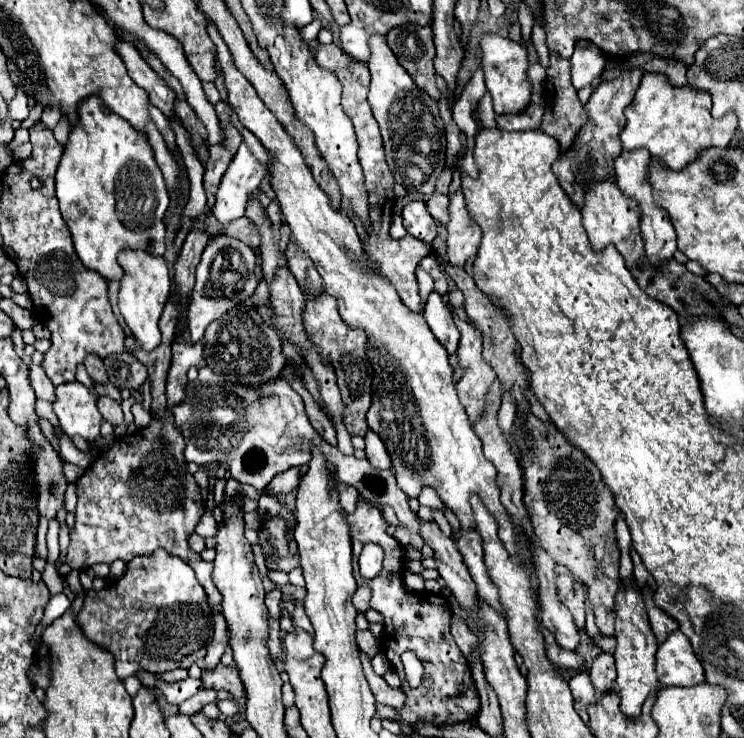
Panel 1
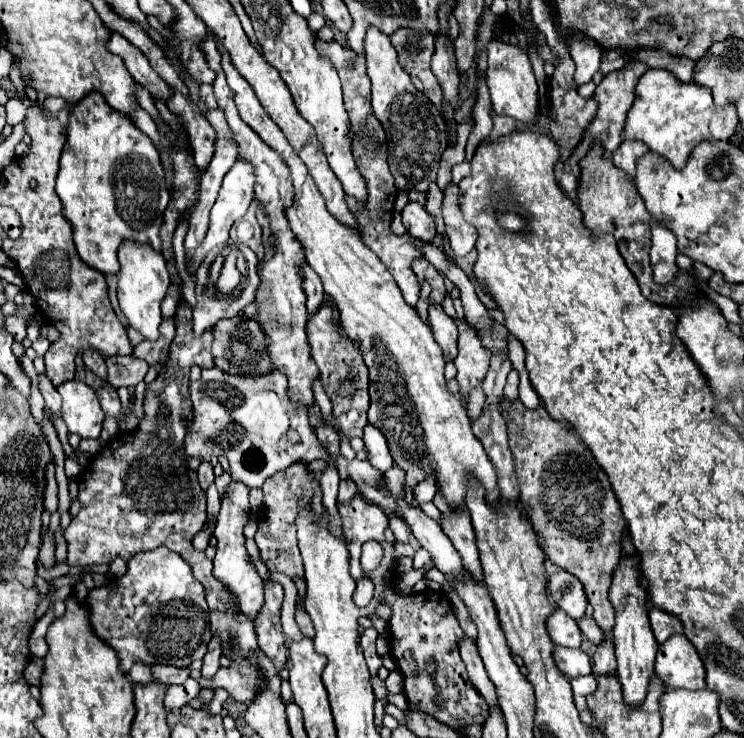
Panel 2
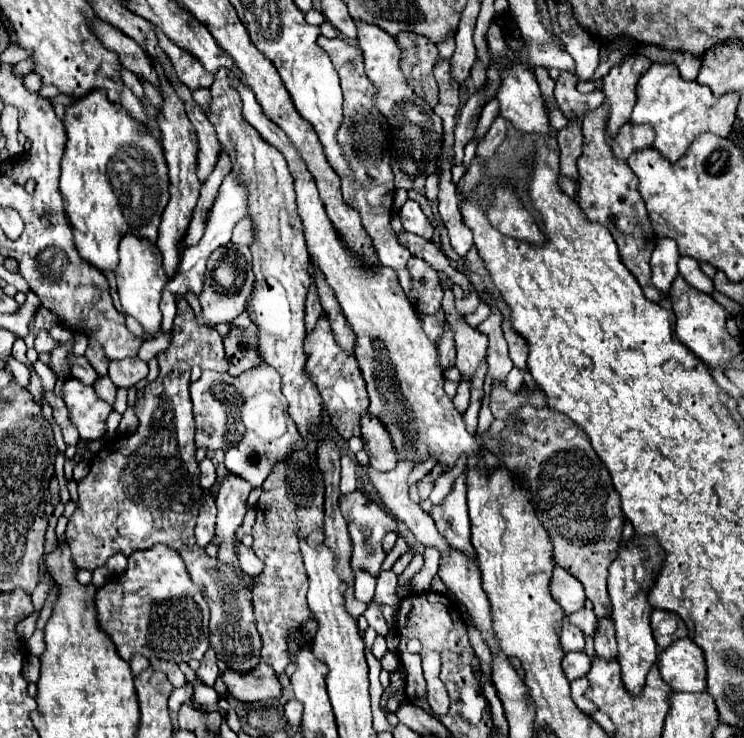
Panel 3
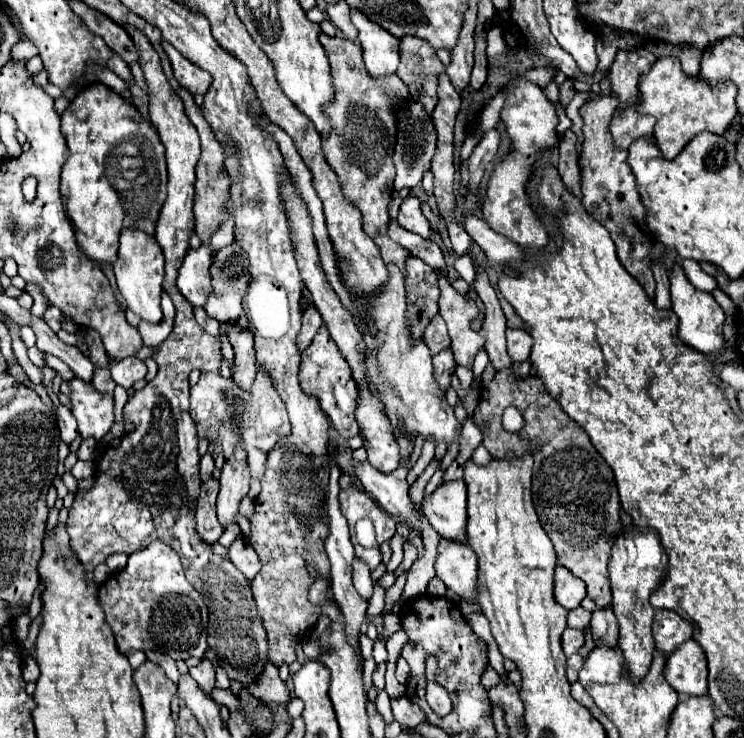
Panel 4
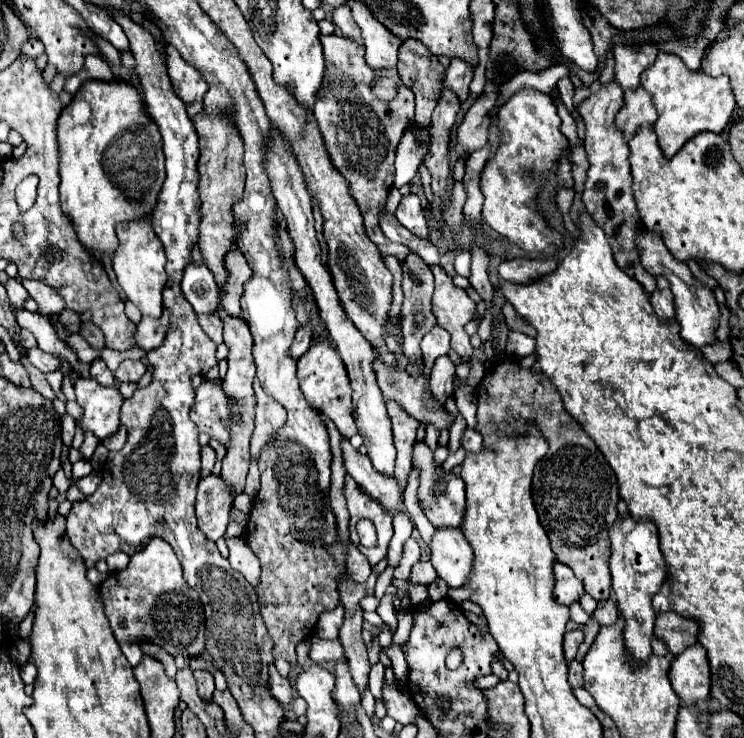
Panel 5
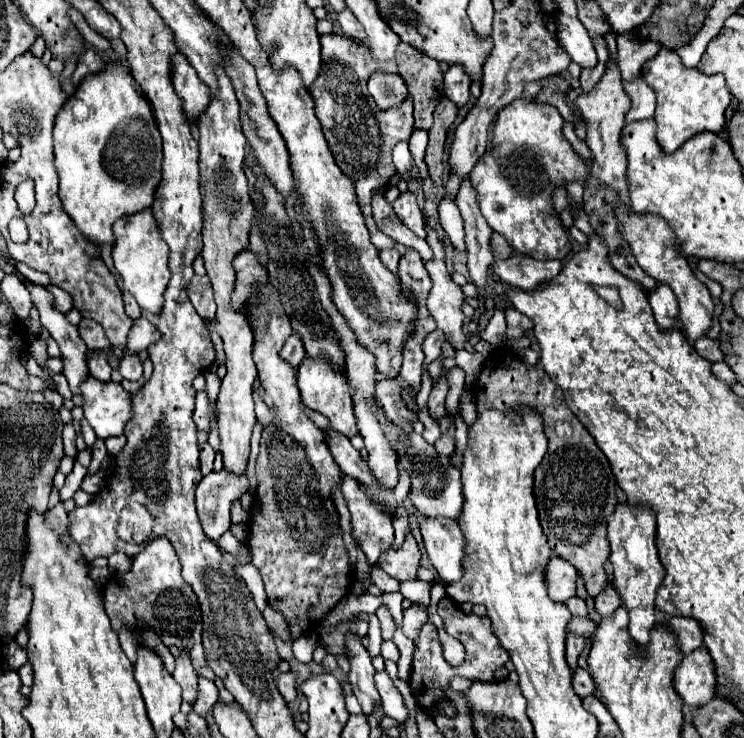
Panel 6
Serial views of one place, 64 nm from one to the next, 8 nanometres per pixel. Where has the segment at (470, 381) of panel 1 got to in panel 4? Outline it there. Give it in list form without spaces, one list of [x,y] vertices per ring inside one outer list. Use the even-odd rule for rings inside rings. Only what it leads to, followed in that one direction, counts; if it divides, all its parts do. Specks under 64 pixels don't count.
[[[438,272],[438,286],[438,314],[448,326],[454,358],[460,366],[472,366],[476,352],[484,344],[484,338],[470,330],[470,322],[478,316],[478,306],[468,298],[468,294],[456,292],[442,272]]]

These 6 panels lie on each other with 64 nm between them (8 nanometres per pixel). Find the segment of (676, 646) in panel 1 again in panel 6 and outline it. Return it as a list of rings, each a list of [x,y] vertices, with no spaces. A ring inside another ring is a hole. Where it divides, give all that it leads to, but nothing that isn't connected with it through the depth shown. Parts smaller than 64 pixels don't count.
[[[706,646],[684,656],[676,668],[674,686],[686,706],[698,708],[716,696],[716,672],[714,660]]]

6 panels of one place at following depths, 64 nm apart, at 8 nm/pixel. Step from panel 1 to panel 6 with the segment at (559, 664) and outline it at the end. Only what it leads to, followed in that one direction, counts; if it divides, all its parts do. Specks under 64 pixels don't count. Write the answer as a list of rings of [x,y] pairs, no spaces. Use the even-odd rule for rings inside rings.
[[[576,668],[574,670],[574,690],[576,690],[576,694],[580,698],[586,698],[586,696],[592,696],[594,694],[594,680],[582,668]]]

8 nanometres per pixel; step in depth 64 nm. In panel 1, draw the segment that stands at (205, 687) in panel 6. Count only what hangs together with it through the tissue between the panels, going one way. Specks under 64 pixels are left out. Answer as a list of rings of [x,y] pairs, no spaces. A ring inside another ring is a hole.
[[[216,614],[214,616],[214,622],[216,622],[216,628],[214,628],[214,636],[212,636],[212,642],[208,646],[208,654],[206,654],[206,670],[212,670],[218,666],[220,662],[220,656],[224,654],[226,646],[228,646],[228,628],[226,628],[226,620],[222,614]]]

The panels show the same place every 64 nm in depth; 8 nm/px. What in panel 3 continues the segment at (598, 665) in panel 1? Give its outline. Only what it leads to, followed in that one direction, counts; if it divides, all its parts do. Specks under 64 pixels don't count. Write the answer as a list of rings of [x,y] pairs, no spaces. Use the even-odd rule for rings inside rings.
[[[598,618],[598,626],[592,636],[598,656],[602,656],[606,660],[612,660],[616,656],[616,636],[614,634],[616,632],[614,632],[612,618]]]

